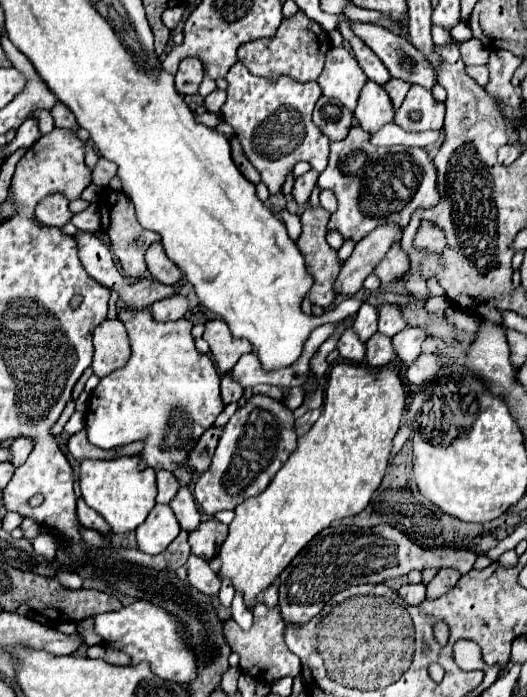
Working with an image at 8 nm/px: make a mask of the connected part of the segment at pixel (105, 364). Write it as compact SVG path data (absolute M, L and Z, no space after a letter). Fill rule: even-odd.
M106 320L94 330L94 362L92 370L100 378L122 368L132 356L128 332L120 320Z

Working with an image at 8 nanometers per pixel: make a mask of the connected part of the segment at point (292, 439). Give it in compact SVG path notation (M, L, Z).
M252 396L222 428L212 466L196 482L194 498L200 510L212 516L220 510L234 510L242 500L256 496L270 484L296 448L298 434L294 432L292 410L268 396Z

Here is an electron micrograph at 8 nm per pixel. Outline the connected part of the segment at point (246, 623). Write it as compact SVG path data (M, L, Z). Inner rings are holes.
M236 592L234 602L232 602L232 618L242 630L250 630L250 626L252 626L252 612L242 604L242 596L238 596L238 592Z

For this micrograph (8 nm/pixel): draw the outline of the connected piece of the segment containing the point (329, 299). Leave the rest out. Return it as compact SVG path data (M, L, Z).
M306 208L306 212L300 216L302 218L302 234L300 238L296 240L298 248L302 250L302 254L306 256L306 262L308 262L308 268L314 276L314 286L312 290L308 292L308 298L316 304L316 306L322 306L322 308L330 308L334 304L334 300L338 298L338 292L334 290L334 282L338 278L338 272L342 270L344 262L338 258L338 252L334 248L328 246L326 242L326 224L330 220L330 212L326 212L324 208Z

